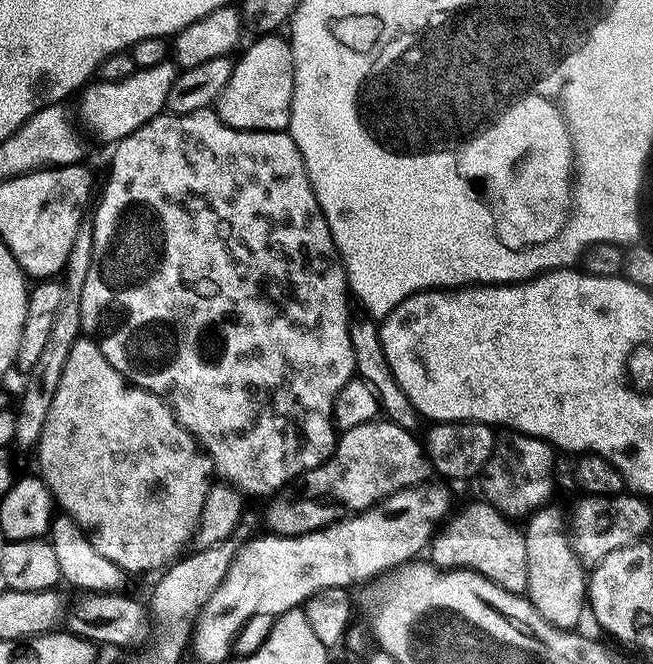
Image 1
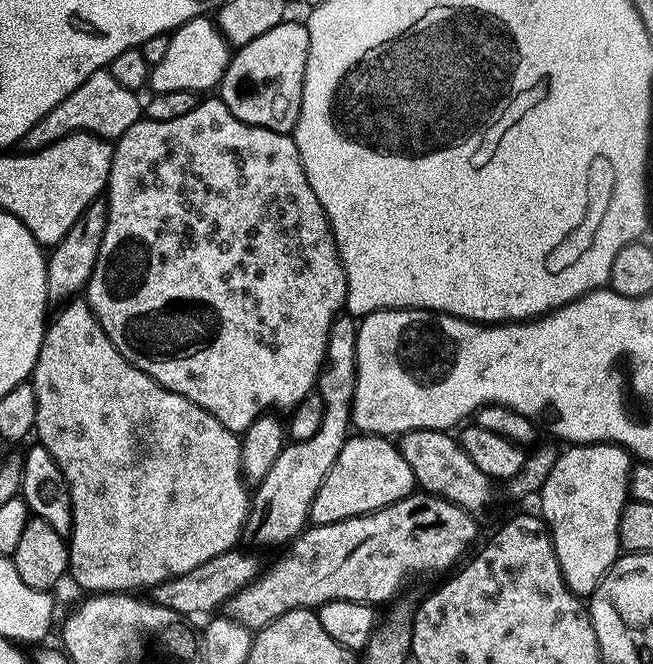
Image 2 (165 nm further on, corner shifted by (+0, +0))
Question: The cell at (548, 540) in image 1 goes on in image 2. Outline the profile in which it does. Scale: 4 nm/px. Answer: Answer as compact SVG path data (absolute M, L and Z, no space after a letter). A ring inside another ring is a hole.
M591 444L591 445L577 445L569 447L559 458L558 464L554 466L550 478L548 478L545 486L542 489L540 495L540 501L542 501L542 510L540 510L541 517L546 525L548 525L549 532L552 533L552 542L555 546L556 557L559 559L561 568L563 570L564 581L567 586L576 596L581 598L591 597L596 592L596 588L601 581L605 579L609 570L616 564L617 560L622 554L620 546L620 524L621 518L624 515L624 510L627 507L630 500L631 491L631 475L634 467L634 458L631 453L625 451L624 448L620 448L612 444Z

